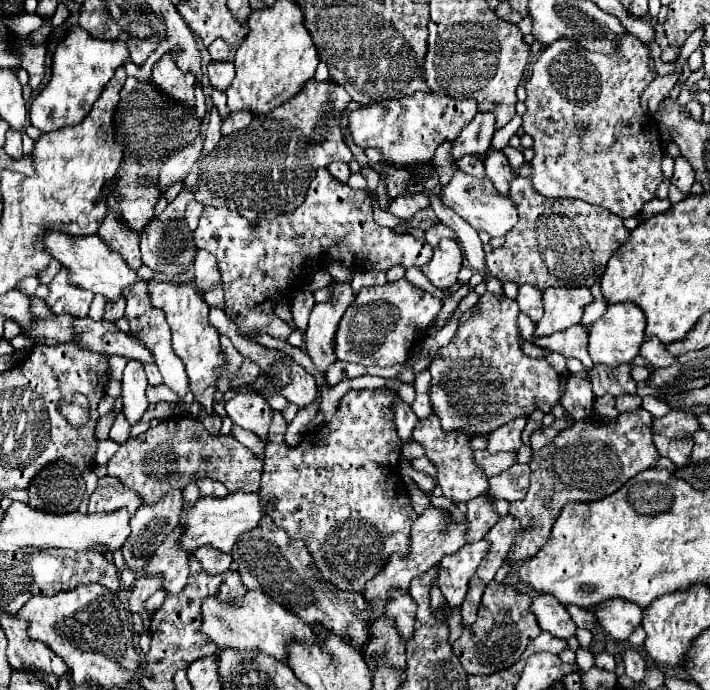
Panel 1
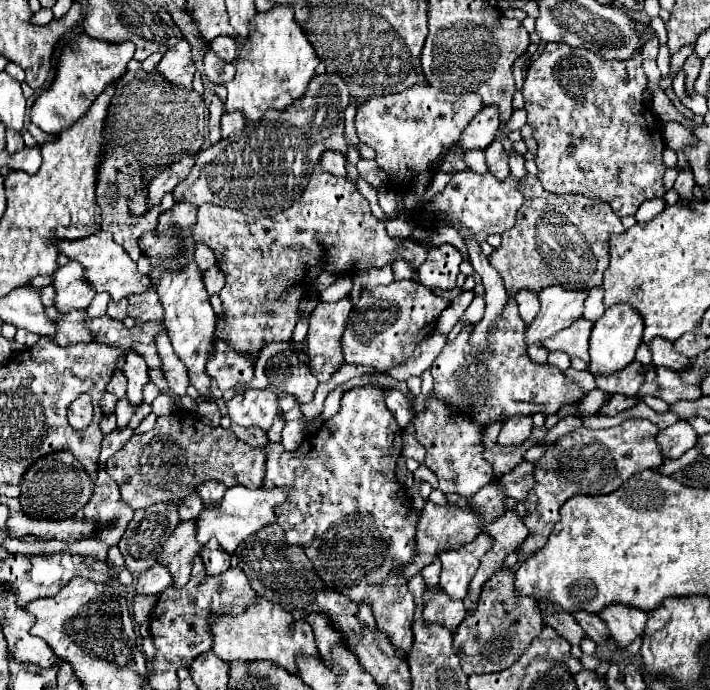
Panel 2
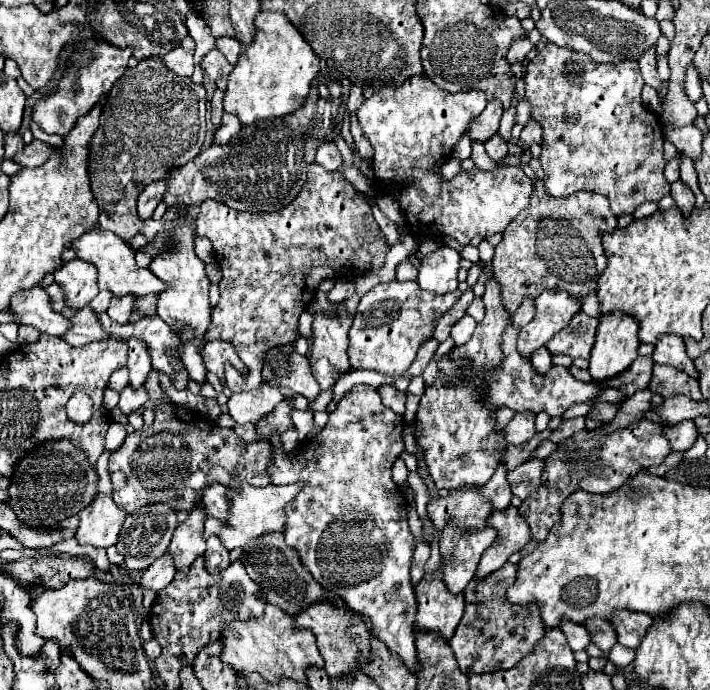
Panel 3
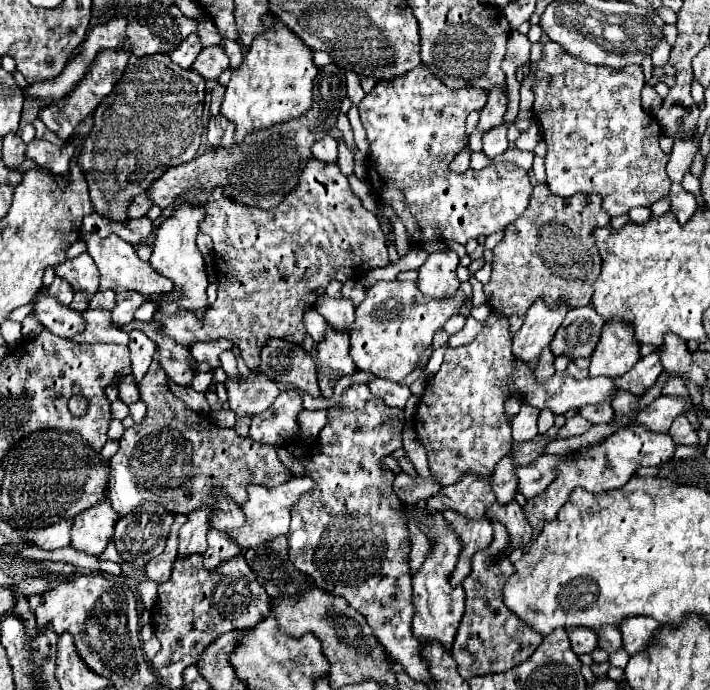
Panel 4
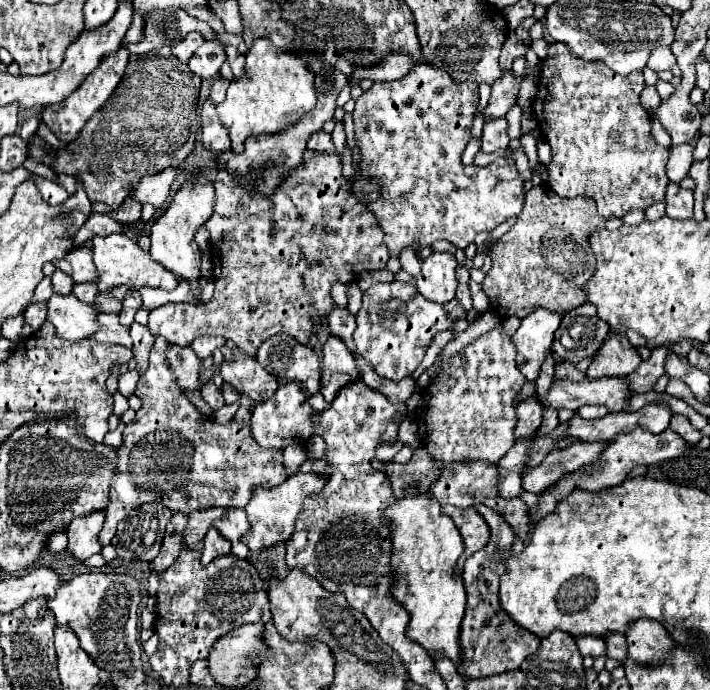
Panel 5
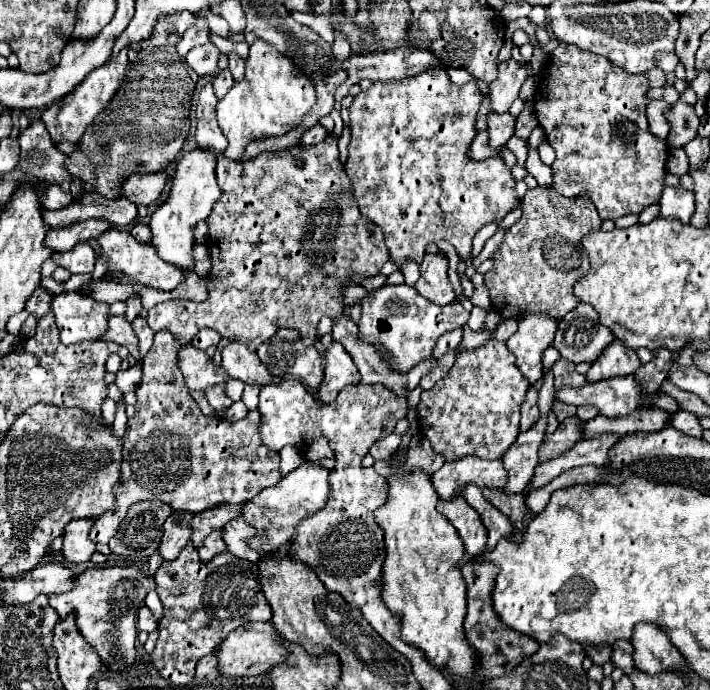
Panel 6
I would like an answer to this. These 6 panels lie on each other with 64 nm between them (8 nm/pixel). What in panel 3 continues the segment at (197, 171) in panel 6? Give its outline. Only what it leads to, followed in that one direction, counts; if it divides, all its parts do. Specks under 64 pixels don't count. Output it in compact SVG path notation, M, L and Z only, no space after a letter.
M188 216L168 232L168 242L166 242L166 248L152 258L150 262L150 270L164 282L170 284L170 288L166 292L162 292L158 296L158 304L156 304L156 314L172 326L172 330L180 330L184 326L190 326L194 328L194 334L196 338L190 340L190 342L184 342L180 340L180 358L182 358L182 364L186 366L188 370L188 376L196 382L204 382L206 380L206 368L204 368L204 362L202 362L202 356L200 356L200 348L204 346L204 332L210 324L210 312L212 312L212 306L208 302L208 288L210 288L210 280L206 276L206 270L204 270L204 262L196 256L194 252L194 236L196 236L196 226L194 226L194 220L190 220Z

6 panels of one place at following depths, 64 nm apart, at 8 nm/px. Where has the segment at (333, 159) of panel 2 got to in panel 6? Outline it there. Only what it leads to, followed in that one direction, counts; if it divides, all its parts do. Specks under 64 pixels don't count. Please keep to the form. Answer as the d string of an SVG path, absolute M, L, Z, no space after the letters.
M316 124L312 128L308 128L304 134L302 134L302 144L304 146L310 146L310 144L318 144L326 138L326 130L322 128L322 124Z

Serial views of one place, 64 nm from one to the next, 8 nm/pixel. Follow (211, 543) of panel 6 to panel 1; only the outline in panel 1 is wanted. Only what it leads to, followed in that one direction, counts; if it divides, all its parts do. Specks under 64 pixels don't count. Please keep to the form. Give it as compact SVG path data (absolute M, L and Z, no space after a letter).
M204 546L204 548L198 548L194 552L194 556L200 560L200 564L204 566L204 570L208 574L222 574L228 570L228 566L232 564L232 556L230 554L224 554L220 552L218 548L212 548L212 546Z

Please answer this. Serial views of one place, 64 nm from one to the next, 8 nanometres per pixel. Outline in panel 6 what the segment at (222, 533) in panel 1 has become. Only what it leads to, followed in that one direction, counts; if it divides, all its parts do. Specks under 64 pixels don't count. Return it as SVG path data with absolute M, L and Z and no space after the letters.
M304 460L296 470L292 470L288 476L284 476L276 486L262 490L254 500L244 504L244 520L246 524L254 526L258 532L254 536L254 550L258 554L274 552L280 546L288 544L290 538L294 536L296 526L300 520L312 516L320 508L324 508L328 494L330 494L330 484L326 480L328 468L314 464L310 460Z

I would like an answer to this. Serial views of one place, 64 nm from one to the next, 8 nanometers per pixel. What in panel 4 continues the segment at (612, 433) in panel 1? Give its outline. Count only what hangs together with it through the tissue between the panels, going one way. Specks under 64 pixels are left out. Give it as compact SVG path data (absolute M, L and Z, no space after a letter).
M634 426L634 428L620 428L620 432L614 432L600 444L582 448L582 450L588 450L584 458L574 460L574 462L562 462L558 468L556 480L542 494L526 502L524 512L526 512L530 526L536 532L542 530L544 522L556 518L558 508L568 500L570 492L576 486L588 492L606 492L606 490L622 488L630 480L630 476L636 472L638 466L660 466L672 460L676 444L668 434L654 434L654 432L648 432L648 428L644 426Z

